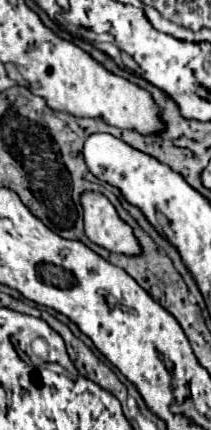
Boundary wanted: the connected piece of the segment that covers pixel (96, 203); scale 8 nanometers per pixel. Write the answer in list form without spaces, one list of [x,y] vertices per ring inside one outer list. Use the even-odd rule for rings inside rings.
[[[83,192],[79,200],[83,206],[85,234],[91,242],[113,254],[137,256],[143,252],[139,240],[133,234],[133,228],[119,218],[115,206],[105,194]]]

